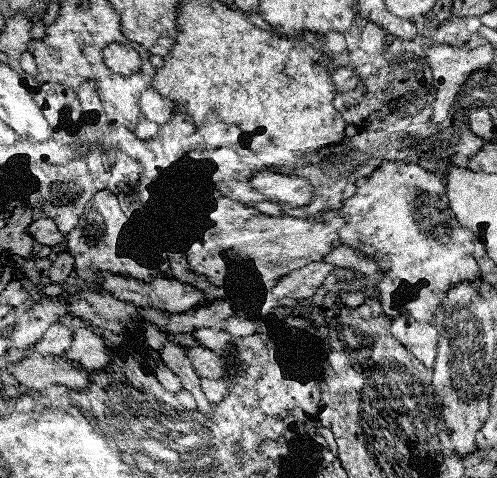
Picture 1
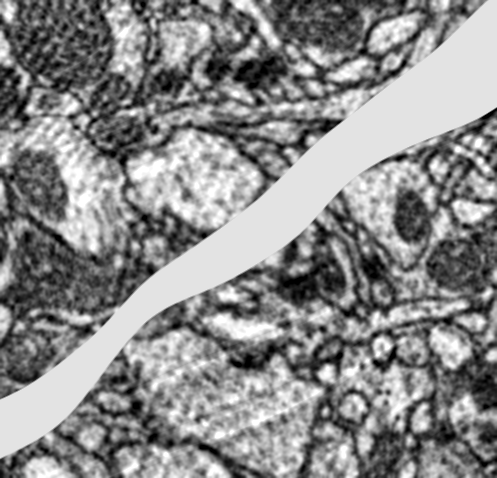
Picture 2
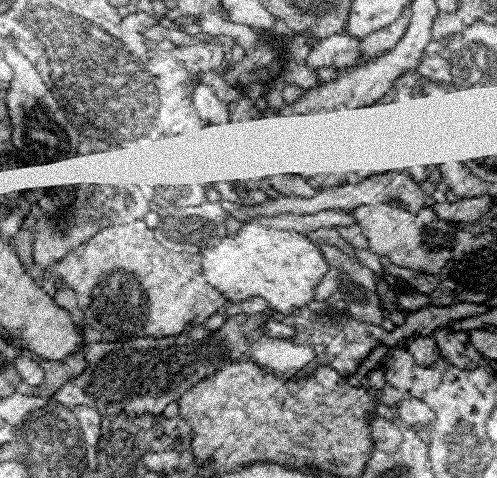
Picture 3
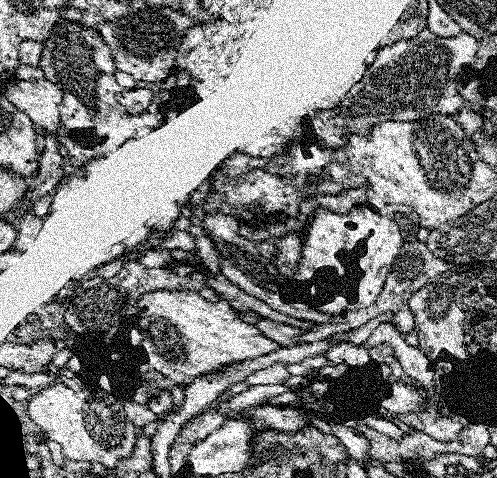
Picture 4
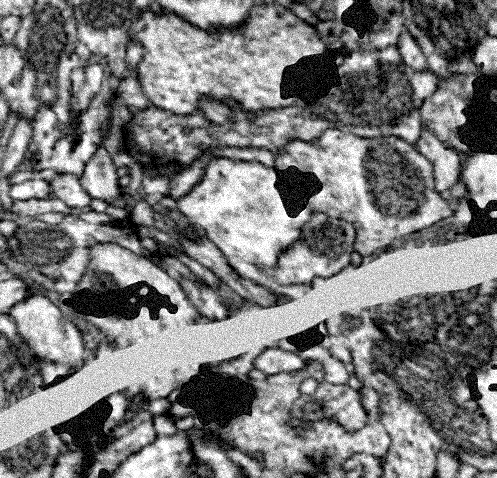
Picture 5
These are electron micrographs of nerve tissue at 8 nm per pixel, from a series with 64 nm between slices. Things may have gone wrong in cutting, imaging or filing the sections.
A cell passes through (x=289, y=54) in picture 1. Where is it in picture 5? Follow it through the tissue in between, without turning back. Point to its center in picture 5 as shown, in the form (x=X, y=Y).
(x=260, y=71)

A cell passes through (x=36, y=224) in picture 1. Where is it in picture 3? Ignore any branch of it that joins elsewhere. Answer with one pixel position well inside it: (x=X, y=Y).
(x=468, y=209)

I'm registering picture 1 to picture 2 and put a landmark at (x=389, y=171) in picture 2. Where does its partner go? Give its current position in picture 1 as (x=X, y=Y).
(x=105, y=275)

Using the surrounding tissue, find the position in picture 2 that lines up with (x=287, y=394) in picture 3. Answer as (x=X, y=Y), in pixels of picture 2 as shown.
(x=232, y=371)

